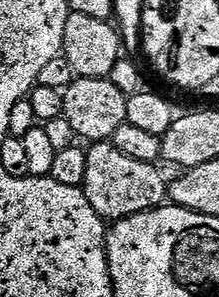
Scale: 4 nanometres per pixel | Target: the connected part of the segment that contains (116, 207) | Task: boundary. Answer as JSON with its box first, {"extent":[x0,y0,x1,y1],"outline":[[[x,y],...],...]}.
{"extent":[83,141,169,221],"outline":[[[95,141],[86,148],[85,181],[83,192],[93,205],[93,209],[105,221],[114,221],[133,217],[137,213],[151,211],[162,207],[169,199],[169,183],[154,163],[133,161],[133,157],[125,157],[121,149],[117,149],[109,141]]]}

